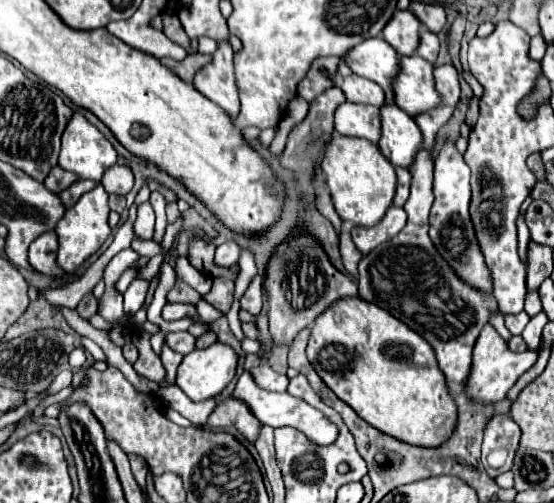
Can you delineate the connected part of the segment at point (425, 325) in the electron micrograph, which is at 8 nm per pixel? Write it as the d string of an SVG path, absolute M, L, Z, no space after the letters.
M445 64L435 68L435 88L441 96L441 104L429 112L417 114L415 122L423 134L421 150L415 154L411 172L411 194L405 202L405 212L409 214L407 226L389 242L377 246L369 254L365 254L359 262L359 296L371 304L381 306L383 310L397 316L411 330L421 334L435 350L439 368L449 382L465 384L471 370L471 354L475 340L481 328L489 322L493 314L499 312L497 300L483 290L477 290L465 284L453 268L441 258L437 248L433 246L427 230L429 230L429 210L433 204L433 160L431 148L435 144L435 136L439 128L453 116L455 106L459 102L459 74L453 64Z

